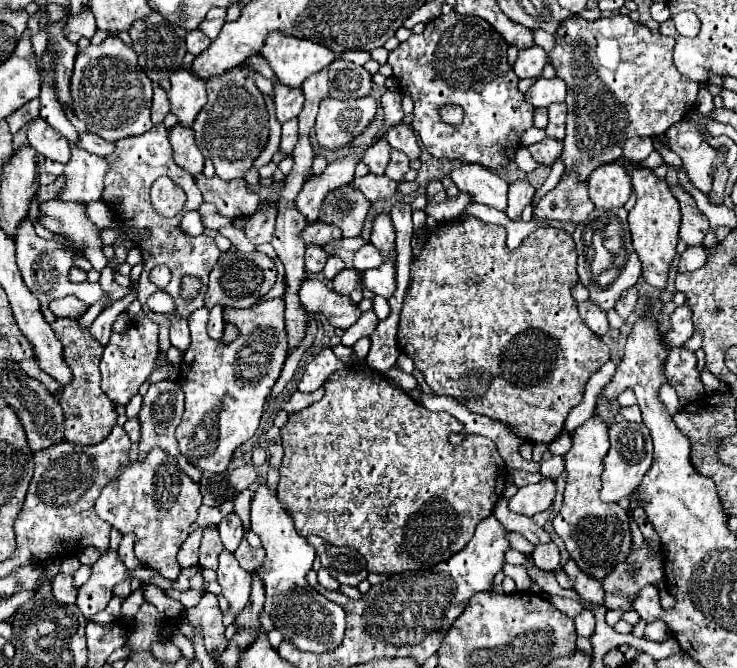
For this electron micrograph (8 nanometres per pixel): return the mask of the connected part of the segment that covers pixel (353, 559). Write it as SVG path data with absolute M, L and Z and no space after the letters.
M309 536L307 538L309 544L315 548L317 556L321 558L323 568L329 570L329 574L341 582L341 584L349 584L349 586L357 586L361 580L367 578L367 564L365 558L353 550L353 548L339 548L333 544L327 544L323 538L319 536Z

